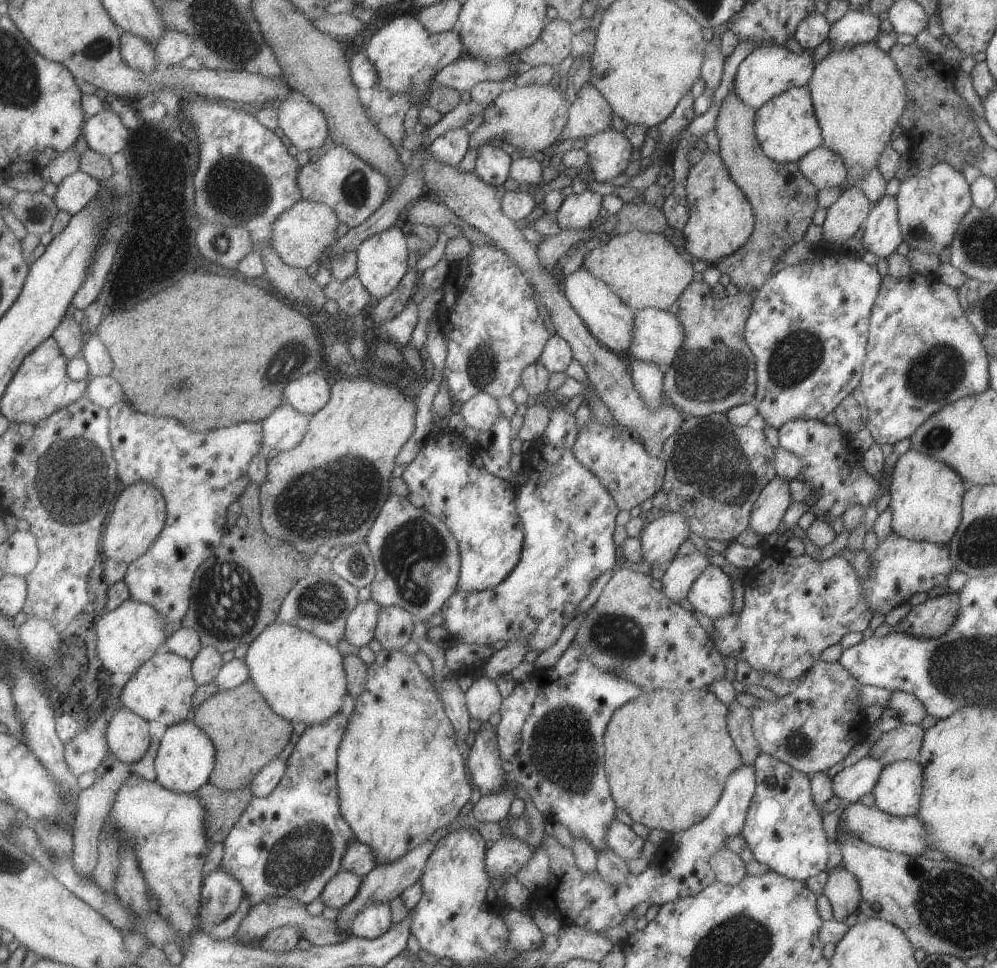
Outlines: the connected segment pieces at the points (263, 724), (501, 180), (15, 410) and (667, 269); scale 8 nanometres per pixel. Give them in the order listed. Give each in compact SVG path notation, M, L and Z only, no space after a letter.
M254 679L240 688L220 691L197 707L194 720L212 736L218 746L218 770L212 784L234 789L252 786L262 770L286 750L294 736L294 722L278 714Z
M494 142L479 150L476 172L492 186L504 186L511 177L514 158Z
M56 337L44 342L24 360L2 401L1 414L10 422L38 424L84 398L89 392L89 382L72 380L68 374L69 362L68 355L64 354L63 347Z
M639 230L614 235L613 237L609 236L608 240L601 242L591 250L590 256L586 258L582 266L587 271L591 271L596 278L604 279L604 282L634 310L648 307L670 308L676 300L679 300L680 294L692 282L692 275L694 274L693 264L684 255L678 254L677 247L666 240L662 233L647 233Z

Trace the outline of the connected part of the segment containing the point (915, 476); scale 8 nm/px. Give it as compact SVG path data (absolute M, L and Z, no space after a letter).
M910 449L899 456L890 479L893 532L906 540L950 543L962 522L963 498L969 487L958 472L932 456Z

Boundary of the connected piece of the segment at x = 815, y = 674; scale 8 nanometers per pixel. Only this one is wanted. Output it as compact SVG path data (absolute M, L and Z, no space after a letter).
M839 661L816 662L804 674L804 682L802 684L796 682L790 694L774 700L774 702L760 699L756 702L756 706L749 708L752 712L750 718L754 724L754 738L760 746L760 750L809 776L827 771L835 764L841 763L856 744L867 739L870 731L869 723L865 719L865 709L858 702L860 688L862 688L862 684Z

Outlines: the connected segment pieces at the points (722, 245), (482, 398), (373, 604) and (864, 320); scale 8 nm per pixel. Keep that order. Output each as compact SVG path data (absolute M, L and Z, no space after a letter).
M706 150L702 159L690 167L685 186L689 207L689 219L682 230L686 254L716 267L719 260L732 256L752 236L754 209L732 180L719 152Z
M487 392L474 396L468 402L458 404L457 409L467 425L478 431L492 430L494 424L498 424L498 420L504 416L500 410L499 398Z
M371 598L362 601L349 617L347 624L347 641L362 648L377 638L379 616L383 606Z
M834 252L814 260L814 262L800 263L797 265L785 265L779 267L770 278L757 290L756 296L753 297L753 307L750 316L745 324L745 339L754 353L757 370L757 390L755 392L757 413L762 416L766 424L779 429L786 422L794 419L814 419L824 420L830 412L835 412L835 408L846 398L858 390L862 378L864 362L866 360L866 346L869 336L869 320L871 317L872 307L878 296L881 285L880 273L876 265L868 265L864 260L852 256L846 252Z

